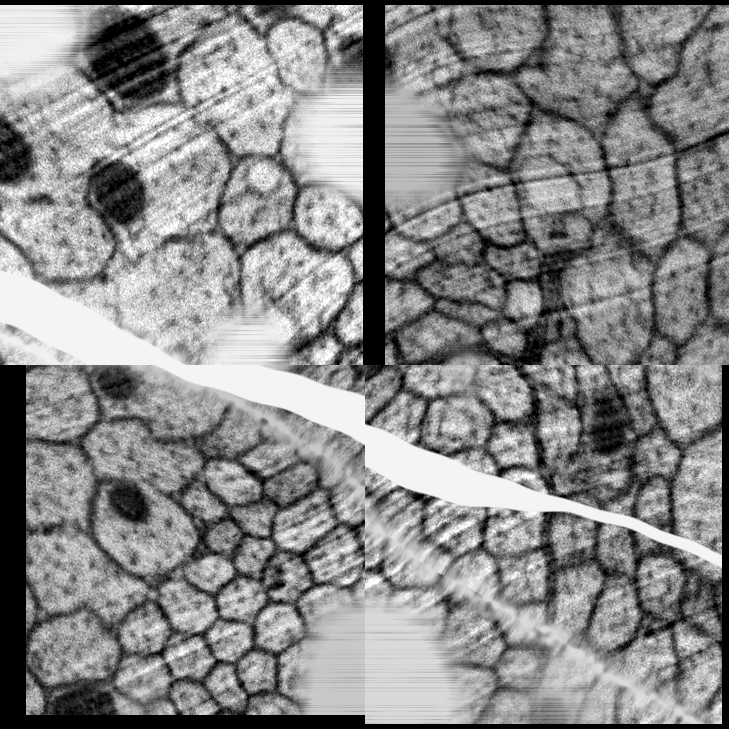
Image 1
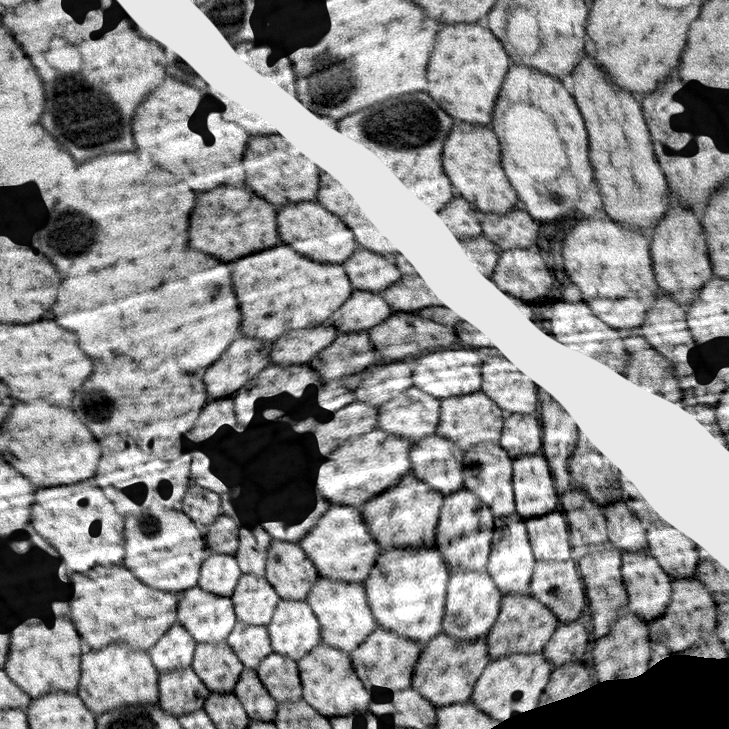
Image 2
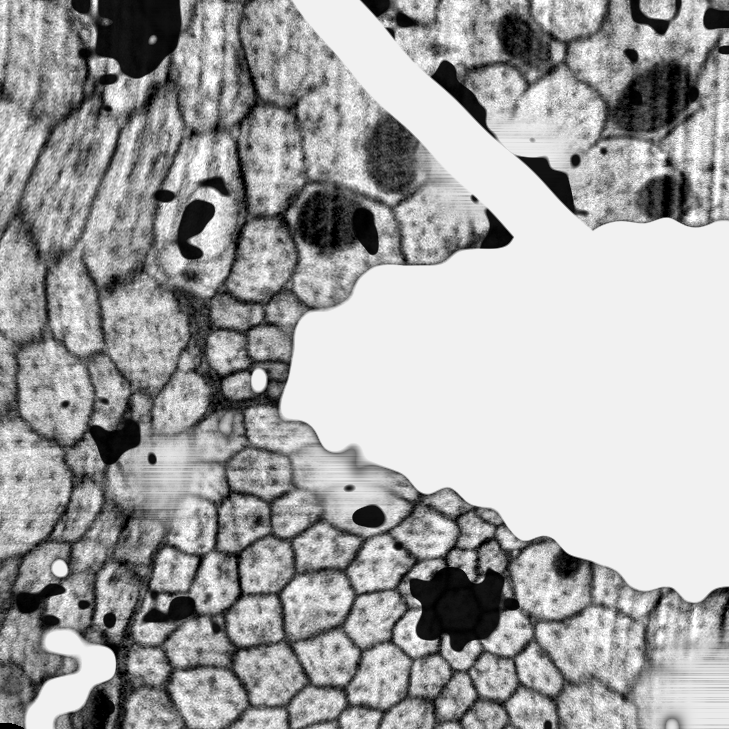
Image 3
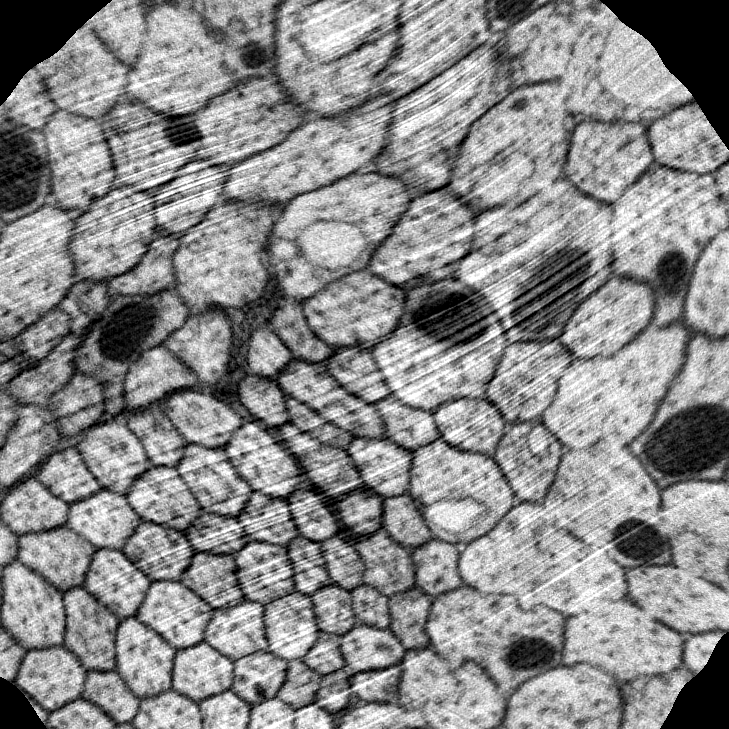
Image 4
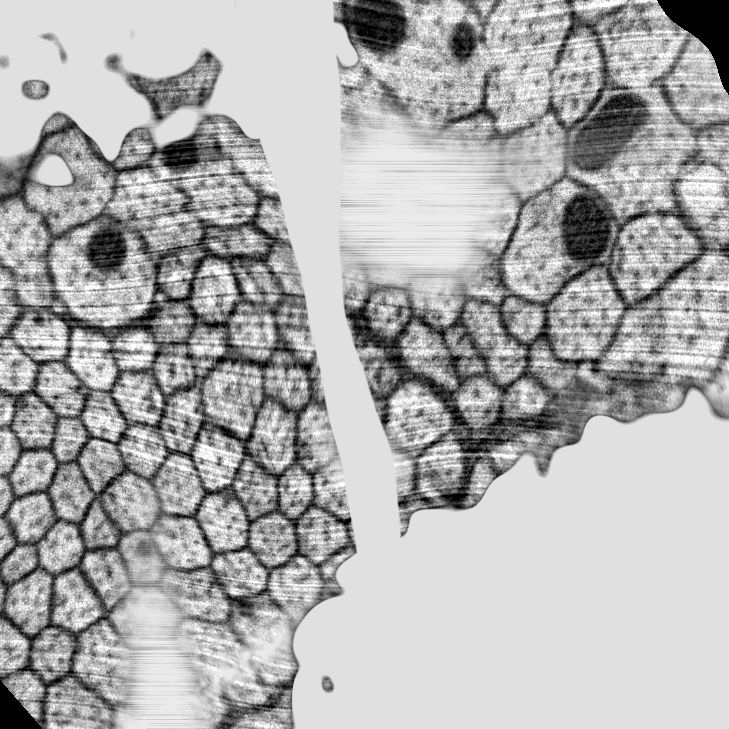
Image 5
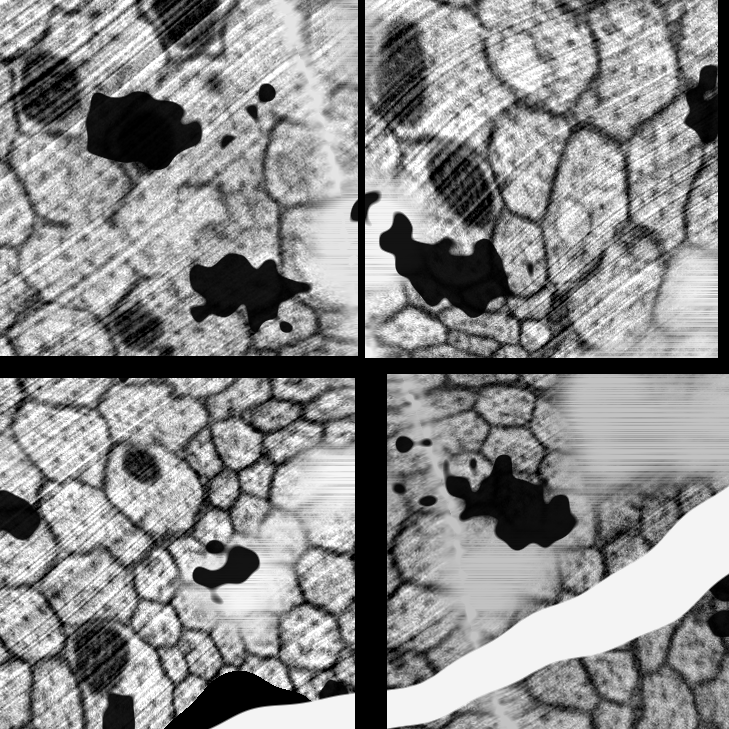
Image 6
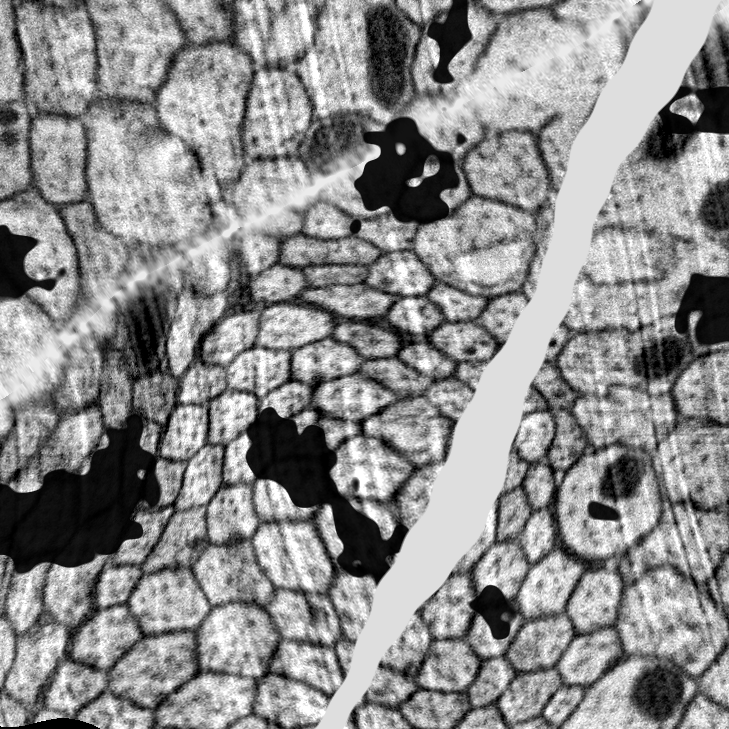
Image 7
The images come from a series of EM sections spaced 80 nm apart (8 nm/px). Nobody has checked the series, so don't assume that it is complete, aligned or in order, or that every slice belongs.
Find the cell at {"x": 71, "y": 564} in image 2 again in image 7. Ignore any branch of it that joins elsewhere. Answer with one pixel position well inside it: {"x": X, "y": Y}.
{"x": 704, "y": 461}

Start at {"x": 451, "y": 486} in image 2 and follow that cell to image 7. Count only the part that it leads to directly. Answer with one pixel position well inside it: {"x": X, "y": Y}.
{"x": 288, "y": 400}

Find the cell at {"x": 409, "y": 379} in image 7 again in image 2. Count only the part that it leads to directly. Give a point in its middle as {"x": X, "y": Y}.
{"x": 348, "y": 422}

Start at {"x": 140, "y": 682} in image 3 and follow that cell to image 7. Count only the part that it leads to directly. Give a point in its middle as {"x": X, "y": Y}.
{"x": 118, "y": 585}

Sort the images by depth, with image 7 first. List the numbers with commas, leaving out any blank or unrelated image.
7, 5, 6, 4, 1, 3, 2

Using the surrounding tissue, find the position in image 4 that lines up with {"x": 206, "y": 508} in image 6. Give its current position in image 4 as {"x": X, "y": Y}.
{"x": 336, "y": 718}

